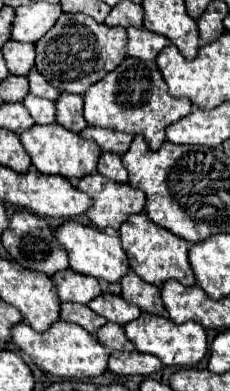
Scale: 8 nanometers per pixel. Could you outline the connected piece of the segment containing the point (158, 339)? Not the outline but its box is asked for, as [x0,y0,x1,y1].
[125,313,207,367]

